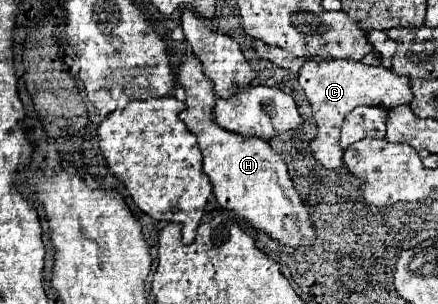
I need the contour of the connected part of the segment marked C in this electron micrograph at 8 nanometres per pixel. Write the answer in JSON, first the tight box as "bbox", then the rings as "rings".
{"bbox":[297,60,411,174],"rings":[[[307,60],[297,76],[297,82],[305,96],[311,102],[313,118],[317,122],[317,134],[309,142],[309,148],[313,152],[313,158],[327,170],[333,170],[341,174],[345,168],[343,164],[343,148],[339,146],[339,128],[345,120],[345,116],[365,104],[365,106],[383,106],[383,108],[397,108],[411,102],[411,90],[409,90],[409,78],[393,74],[389,68],[383,66],[369,66],[363,62],[353,60]]]}

